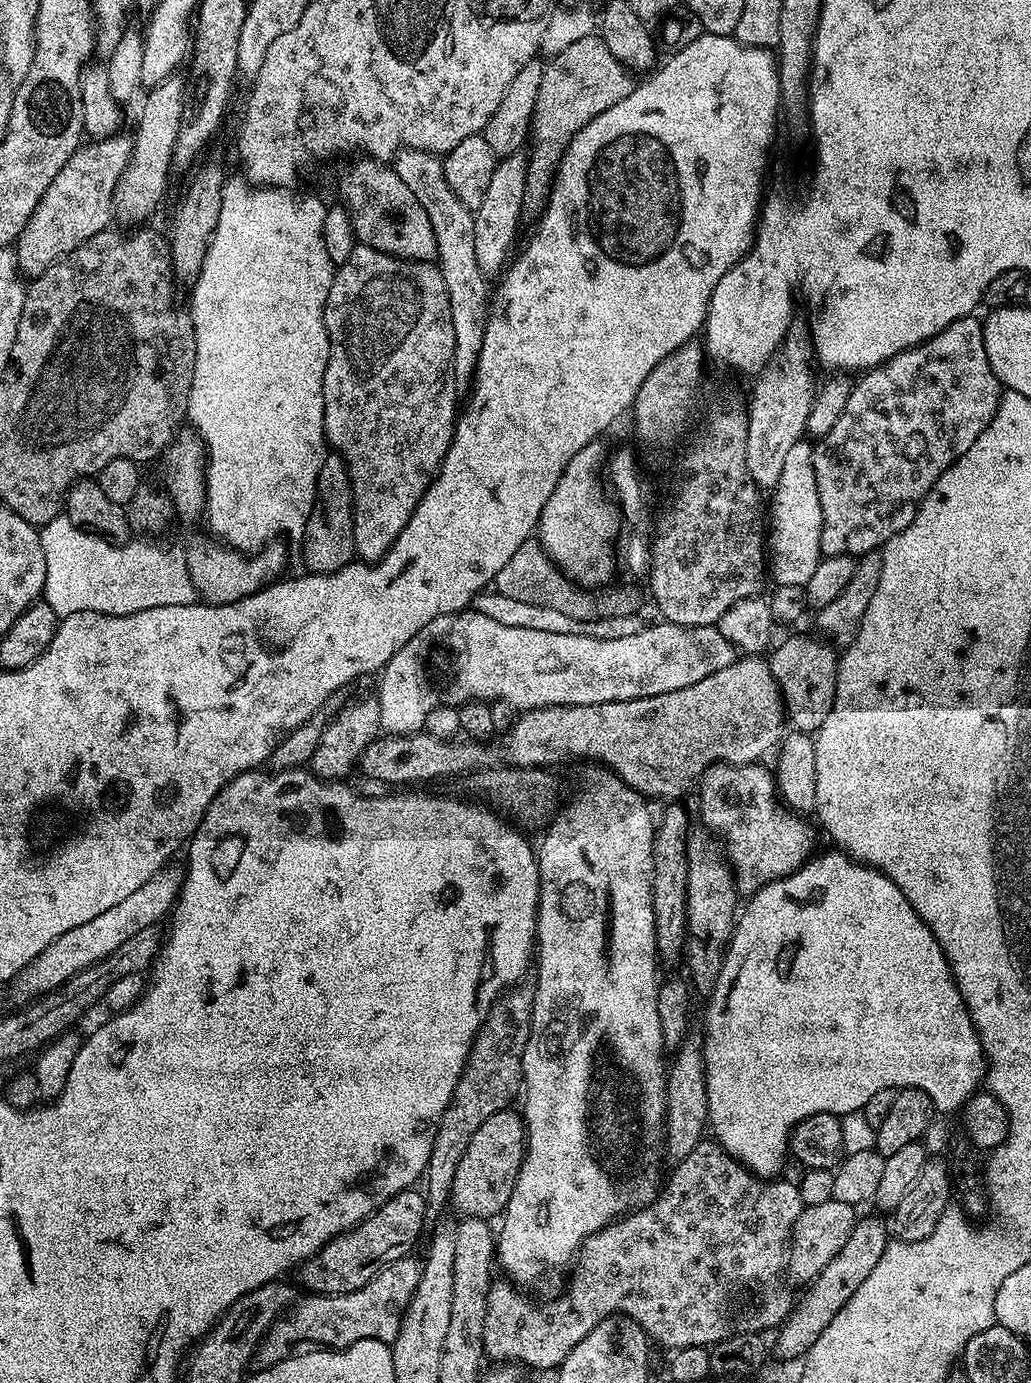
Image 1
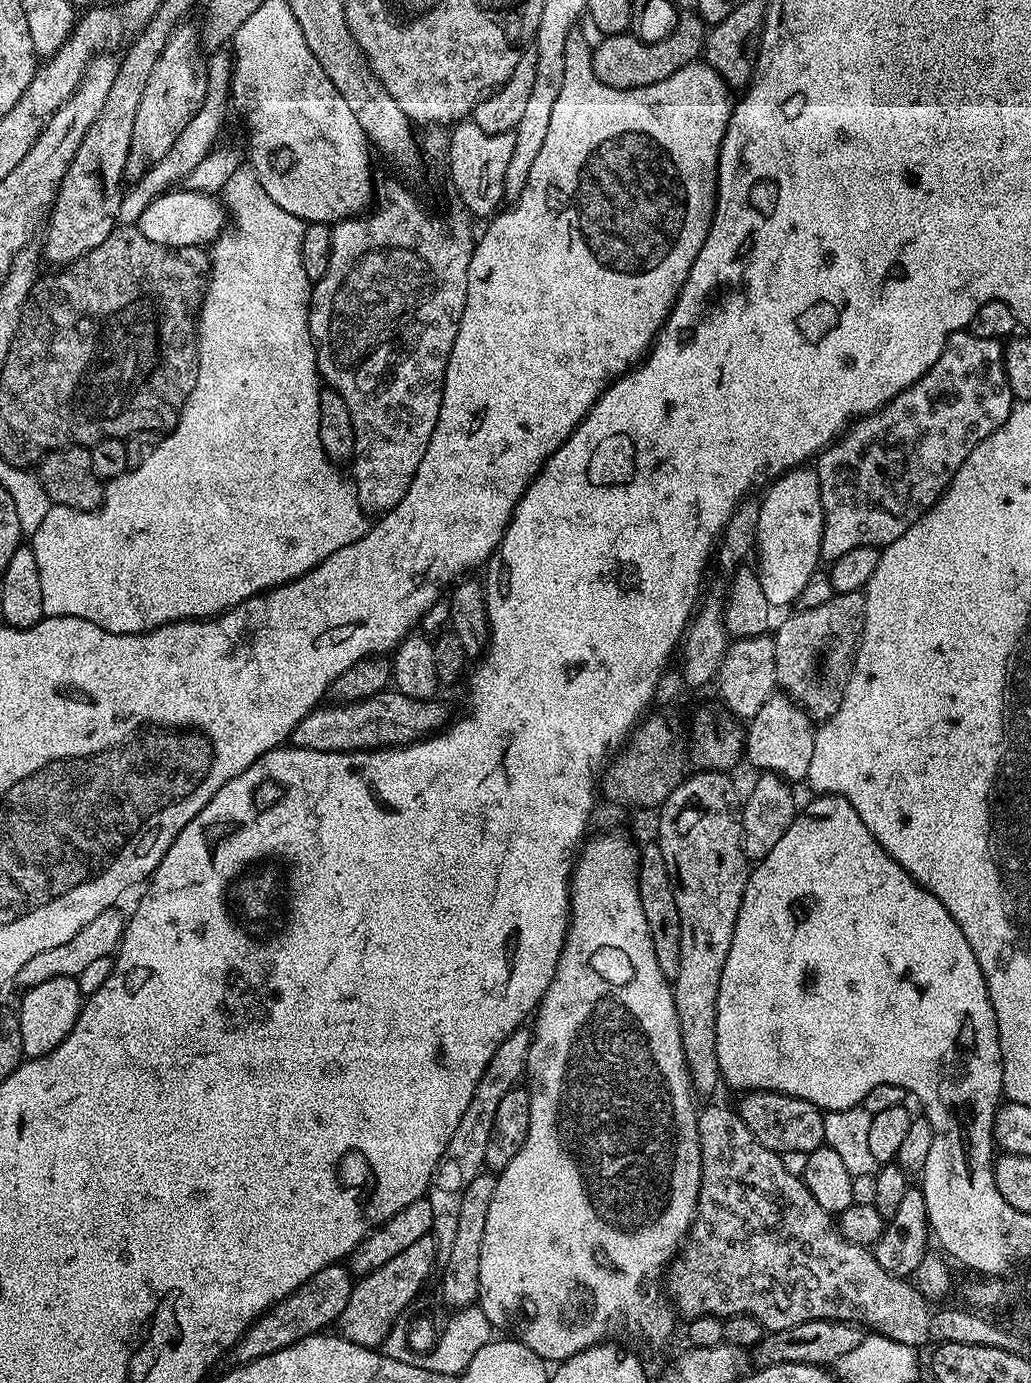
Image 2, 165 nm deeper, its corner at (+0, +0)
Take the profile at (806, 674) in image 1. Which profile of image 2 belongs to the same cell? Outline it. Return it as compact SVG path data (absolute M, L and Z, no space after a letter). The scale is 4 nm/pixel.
M774 694L762 702L762 710L746 724L746 760L761 773L772 773L785 782L807 781L810 761L814 758L816 728L812 717L797 706L791 698Z

